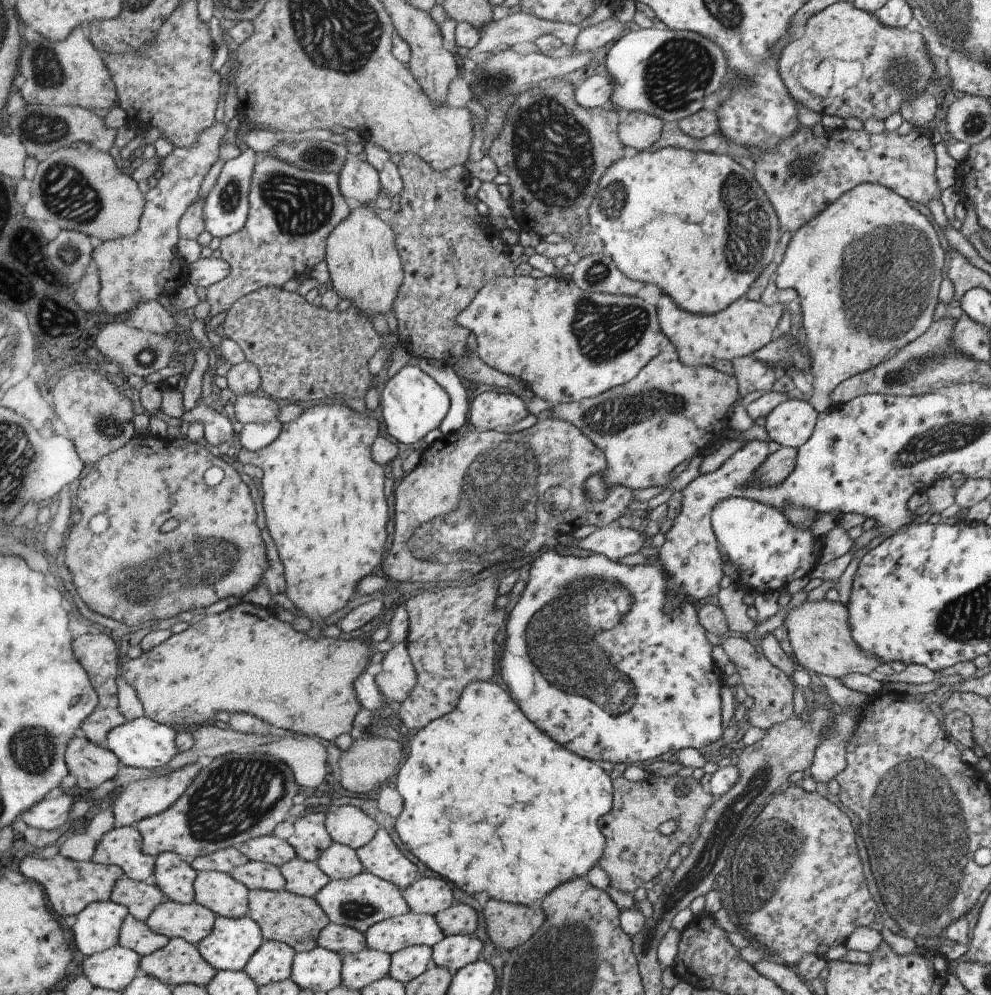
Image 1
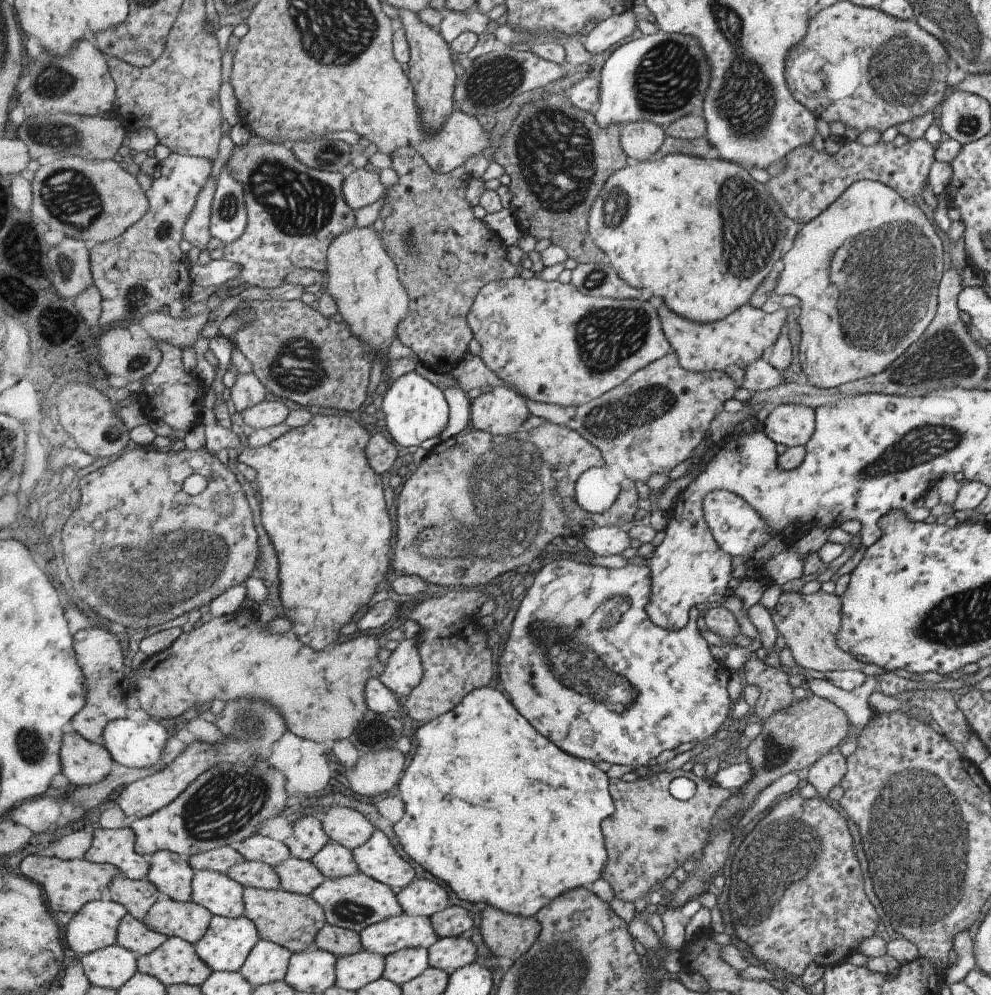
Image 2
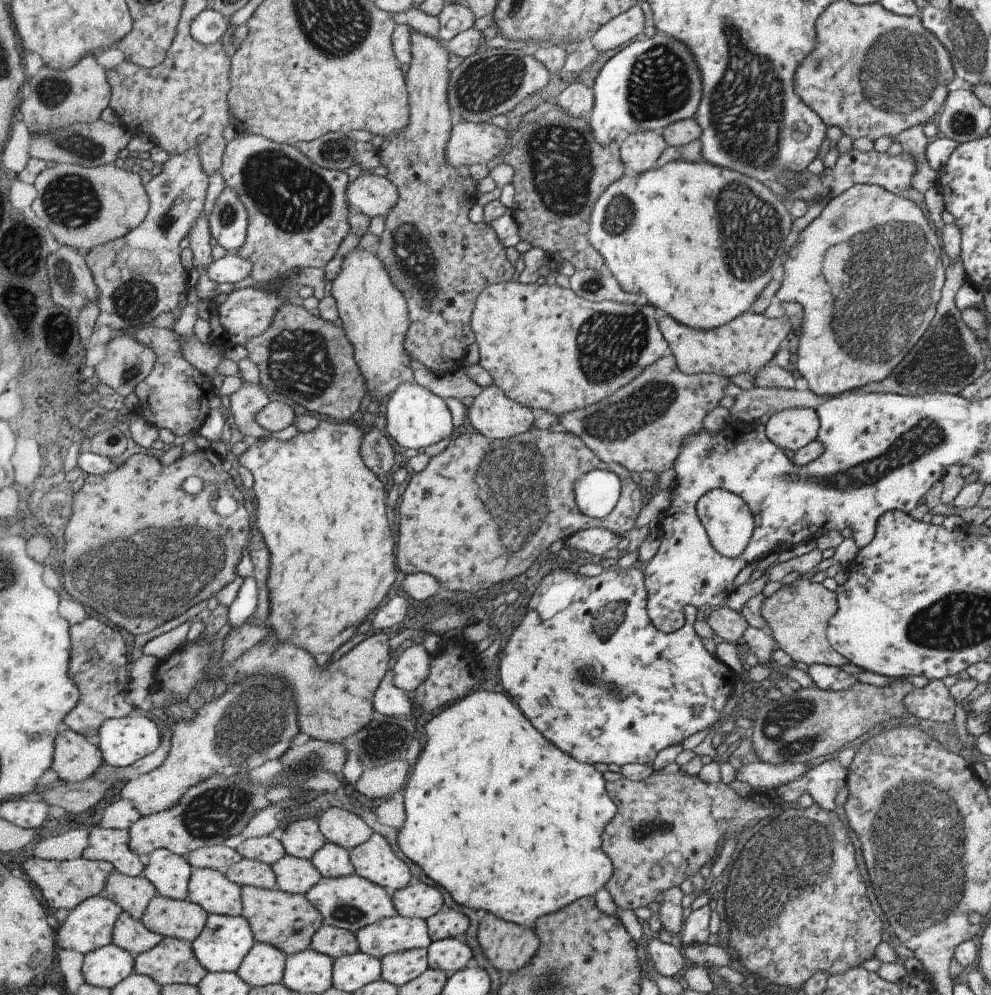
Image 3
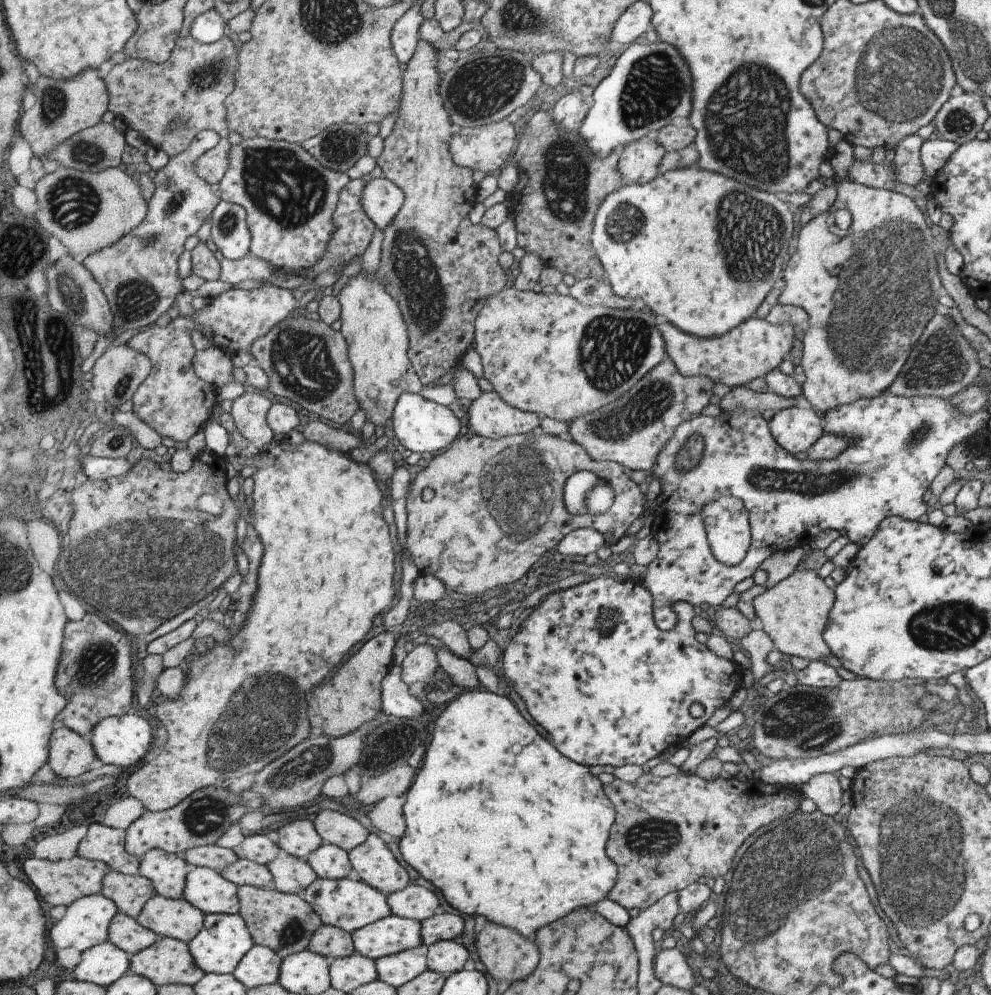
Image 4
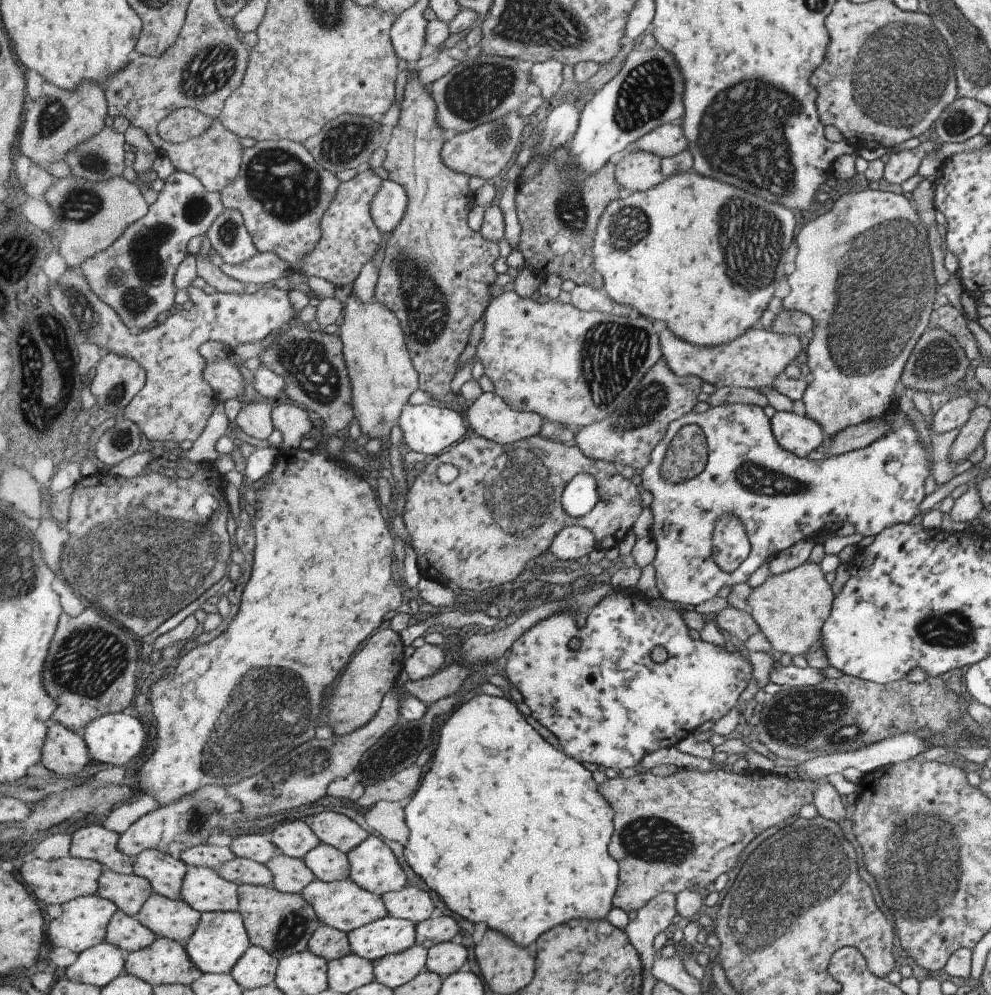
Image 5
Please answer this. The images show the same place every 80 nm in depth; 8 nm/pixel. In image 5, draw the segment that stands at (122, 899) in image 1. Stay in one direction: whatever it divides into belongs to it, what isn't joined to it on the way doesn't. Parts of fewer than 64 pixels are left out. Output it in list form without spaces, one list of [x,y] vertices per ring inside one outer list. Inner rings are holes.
[[[106,868],[100,876],[100,889],[97,894],[116,902],[127,914],[138,916],[144,904],[154,894],[152,882],[136,872],[118,873]]]

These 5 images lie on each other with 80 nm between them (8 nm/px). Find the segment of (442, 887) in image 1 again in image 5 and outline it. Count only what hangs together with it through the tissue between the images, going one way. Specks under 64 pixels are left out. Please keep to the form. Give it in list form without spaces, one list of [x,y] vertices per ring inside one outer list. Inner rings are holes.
[[[407,886],[400,891],[385,893],[382,897],[389,915],[398,919],[409,919],[417,925],[437,914],[431,894],[419,890],[417,886]]]

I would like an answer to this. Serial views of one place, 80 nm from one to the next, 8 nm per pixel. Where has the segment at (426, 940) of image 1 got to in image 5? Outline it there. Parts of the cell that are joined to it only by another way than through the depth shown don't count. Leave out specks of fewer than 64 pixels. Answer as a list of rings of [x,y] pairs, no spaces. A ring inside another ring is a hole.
[[[392,915],[377,919],[348,933],[352,952],[374,961],[416,945],[417,924]]]

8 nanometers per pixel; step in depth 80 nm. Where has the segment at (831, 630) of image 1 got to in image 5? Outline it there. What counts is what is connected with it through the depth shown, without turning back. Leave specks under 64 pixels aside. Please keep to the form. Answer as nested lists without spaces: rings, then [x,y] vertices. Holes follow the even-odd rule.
[[[805,561],[791,570],[770,574],[746,596],[748,613],[771,645],[771,649],[791,656],[802,655],[809,646],[819,643],[821,627],[829,616],[834,599],[830,584],[823,576],[818,564]]]

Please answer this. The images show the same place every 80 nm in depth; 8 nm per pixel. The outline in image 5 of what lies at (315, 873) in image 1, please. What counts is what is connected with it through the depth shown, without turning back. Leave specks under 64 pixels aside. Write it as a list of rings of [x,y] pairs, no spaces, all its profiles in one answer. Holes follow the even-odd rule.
[[[279,852],[267,864],[275,878],[274,886],[284,893],[301,894],[316,879],[312,867],[304,859],[290,857]]]

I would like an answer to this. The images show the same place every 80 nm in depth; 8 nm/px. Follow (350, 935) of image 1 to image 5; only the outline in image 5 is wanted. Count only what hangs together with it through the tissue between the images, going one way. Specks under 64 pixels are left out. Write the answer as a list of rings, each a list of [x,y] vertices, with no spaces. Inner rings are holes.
[[[322,924],[311,937],[308,950],[313,954],[333,961],[346,957],[352,953],[352,946],[348,939],[348,933]]]

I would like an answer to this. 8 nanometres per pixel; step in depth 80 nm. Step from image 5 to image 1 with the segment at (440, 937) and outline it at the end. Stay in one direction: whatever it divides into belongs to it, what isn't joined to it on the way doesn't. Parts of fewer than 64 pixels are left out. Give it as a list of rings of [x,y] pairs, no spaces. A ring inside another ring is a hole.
[[[455,903],[436,914],[437,922],[449,936],[473,934],[479,928],[479,916],[473,906]]]

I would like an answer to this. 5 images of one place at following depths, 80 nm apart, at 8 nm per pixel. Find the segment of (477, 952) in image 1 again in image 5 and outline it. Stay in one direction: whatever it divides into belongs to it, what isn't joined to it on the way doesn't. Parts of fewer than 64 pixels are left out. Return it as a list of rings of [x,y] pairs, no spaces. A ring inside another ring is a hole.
[[[445,941],[428,949],[428,964],[426,968],[446,978],[459,972],[465,966],[467,960],[469,960],[469,954],[467,954],[465,946]]]

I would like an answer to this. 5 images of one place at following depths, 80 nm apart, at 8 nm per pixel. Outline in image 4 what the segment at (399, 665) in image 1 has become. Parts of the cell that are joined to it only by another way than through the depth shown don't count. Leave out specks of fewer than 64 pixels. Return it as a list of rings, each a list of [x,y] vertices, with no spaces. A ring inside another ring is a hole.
[[[425,643],[413,648],[408,651],[401,666],[404,670],[404,679],[408,685],[419,682],[419,684],[424,683],[426,687],[430,687],[440,669],[435,646]]]

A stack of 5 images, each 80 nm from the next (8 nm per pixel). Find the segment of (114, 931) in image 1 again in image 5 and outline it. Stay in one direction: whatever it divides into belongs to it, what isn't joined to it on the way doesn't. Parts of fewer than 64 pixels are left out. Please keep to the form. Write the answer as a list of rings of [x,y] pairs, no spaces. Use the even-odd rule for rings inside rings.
[[[99,894],[73,899],[62,905],[62,908],[61,915],[50,920],[49,940],[55,947],[70,948],[77,954],[105,942],[109,923],[119,909],[116,902]]]

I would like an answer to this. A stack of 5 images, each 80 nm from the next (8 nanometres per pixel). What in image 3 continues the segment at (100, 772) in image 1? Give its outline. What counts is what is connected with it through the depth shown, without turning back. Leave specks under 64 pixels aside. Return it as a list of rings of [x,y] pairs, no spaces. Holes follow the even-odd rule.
[[[64,727],[56,738],[52,770],[69,782],[91,778],[99,766],[107,764],[99,746],[91,744],[85,735]]]

